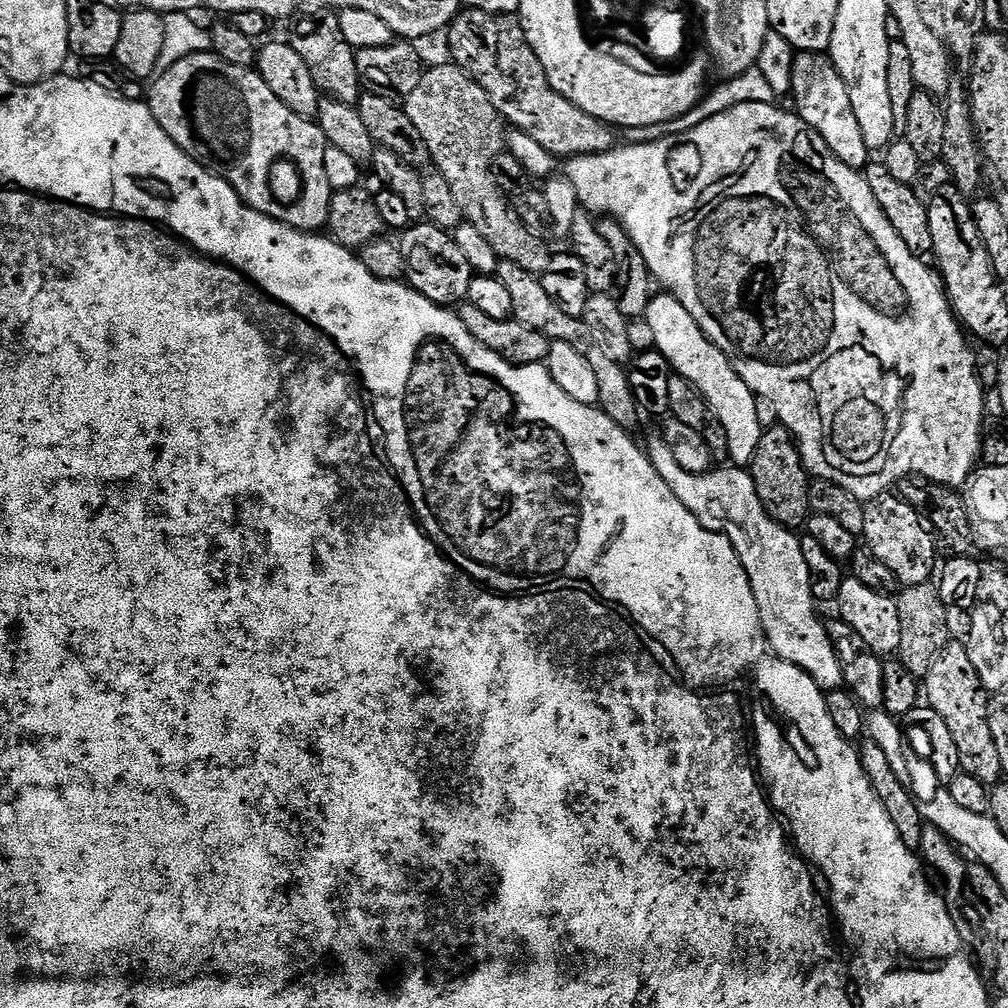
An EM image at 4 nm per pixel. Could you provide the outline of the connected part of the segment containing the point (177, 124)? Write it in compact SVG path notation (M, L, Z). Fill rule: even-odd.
M211 50L189 52L178 62L174 62L170 70L159 73L151 84L152 89L148 92L146 103L154 114L158 126L166 130L168 137L187 156L194 158L209 172L222 177L238 193L242 203L258 209L263 216L274 218L299 232L316 234L327 225L334 191L326 179L326 150L330 146L329 142L315 119L294 114L294 110L290 110L290 106L283 104L278 94L274 94L274 90L266 86L259 71L234 66L218 58ZM283 159L295 163L301 174L301 196L290 205L278 202L268 185L272 164Z

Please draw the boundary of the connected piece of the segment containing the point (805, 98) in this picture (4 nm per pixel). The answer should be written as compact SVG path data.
M796 52L790 96L796 99L795 111L847 168L863 170L868 167L870 149L866 142L862 142L862 130L858 127L858 118L854 118L846 82L838 74L831 55L823 52Z

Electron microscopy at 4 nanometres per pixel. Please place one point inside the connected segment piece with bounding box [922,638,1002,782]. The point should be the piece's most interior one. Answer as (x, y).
(952, 688)

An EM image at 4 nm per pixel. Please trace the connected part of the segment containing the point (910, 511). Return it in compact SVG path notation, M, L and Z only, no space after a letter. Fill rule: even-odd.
M899 495L876 496L864 504L862 540L869 552L874 553L882 562L886 562L886 566L890 566L890 570L901 585L918 586L929 583L937 571L937 537L916 510Z

